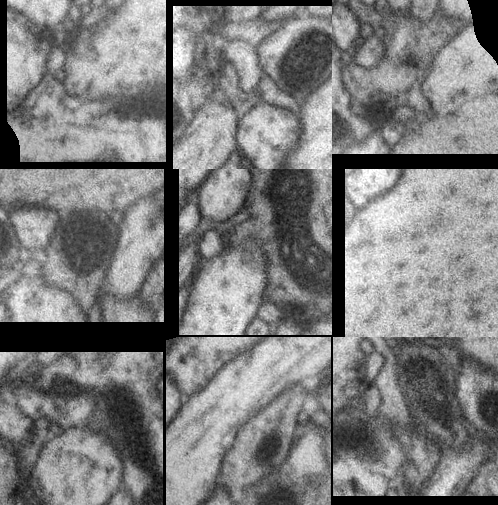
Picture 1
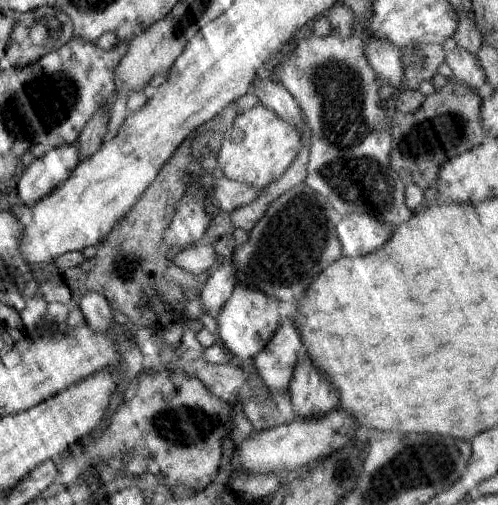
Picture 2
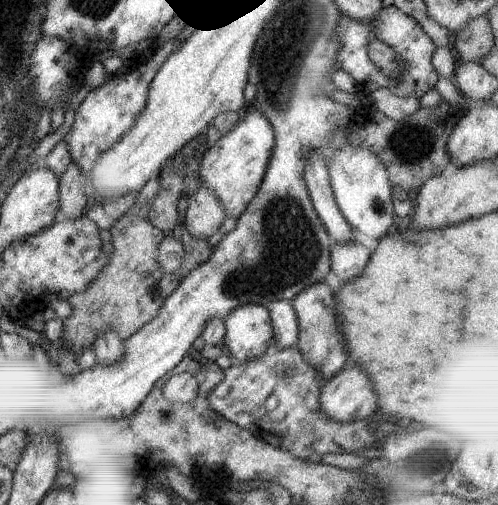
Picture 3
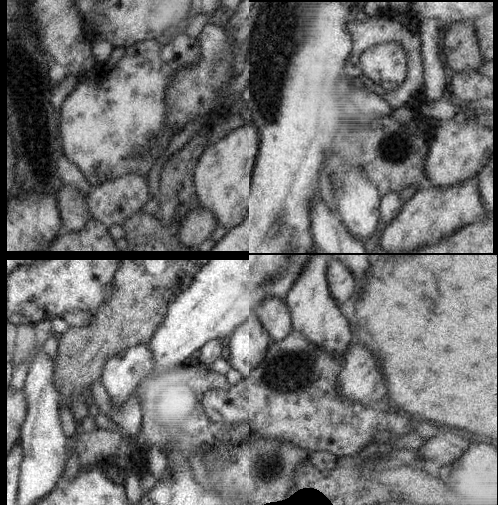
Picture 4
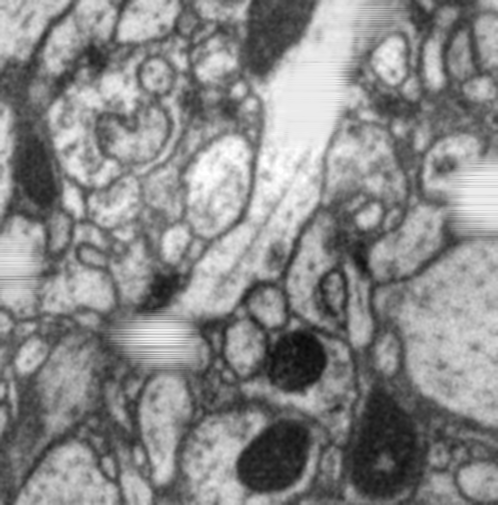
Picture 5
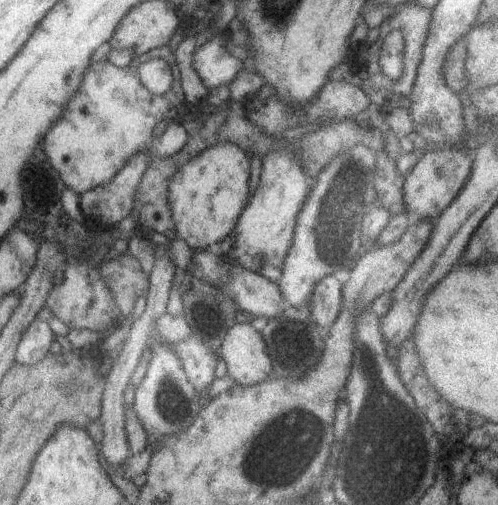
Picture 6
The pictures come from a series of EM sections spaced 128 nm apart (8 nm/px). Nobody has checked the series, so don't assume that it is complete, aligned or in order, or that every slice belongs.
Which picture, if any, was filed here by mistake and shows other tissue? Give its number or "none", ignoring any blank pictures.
none

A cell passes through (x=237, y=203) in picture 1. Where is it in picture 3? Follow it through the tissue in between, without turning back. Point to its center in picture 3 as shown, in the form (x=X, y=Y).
(x=32, y=205)

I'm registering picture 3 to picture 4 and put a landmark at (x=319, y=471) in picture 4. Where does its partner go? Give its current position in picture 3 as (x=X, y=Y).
(x=321, y=469)

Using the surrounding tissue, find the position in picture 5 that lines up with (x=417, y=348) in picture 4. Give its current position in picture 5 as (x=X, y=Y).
(x=419, y=346)

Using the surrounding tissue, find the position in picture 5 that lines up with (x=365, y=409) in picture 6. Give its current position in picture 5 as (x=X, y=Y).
(x=365, y=409)

